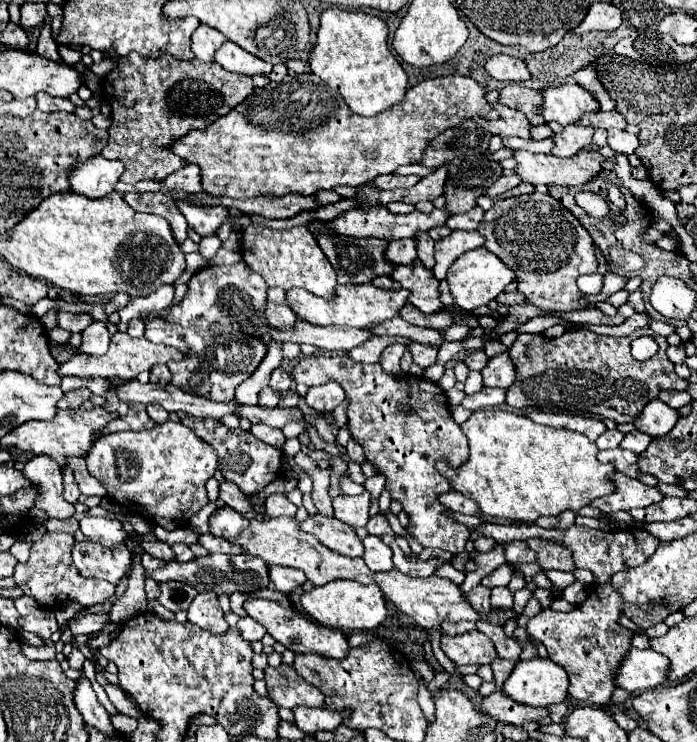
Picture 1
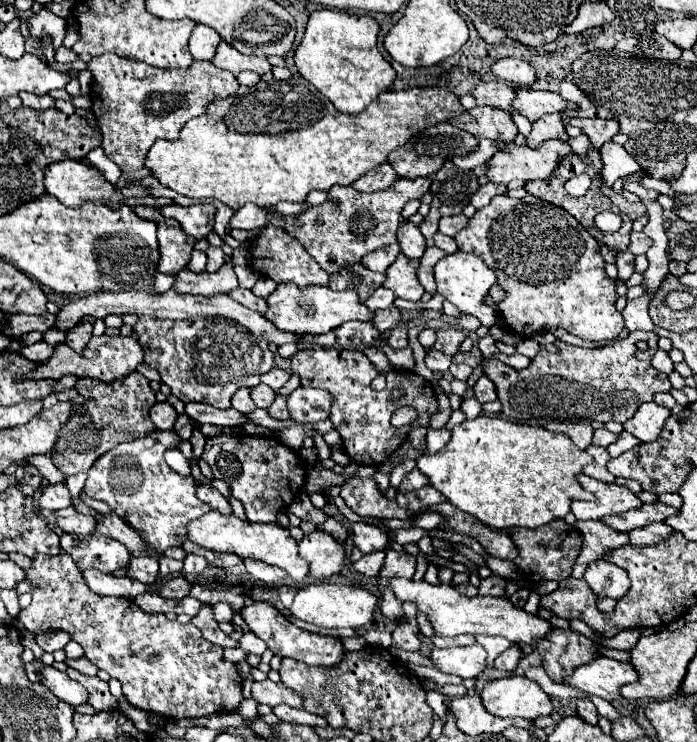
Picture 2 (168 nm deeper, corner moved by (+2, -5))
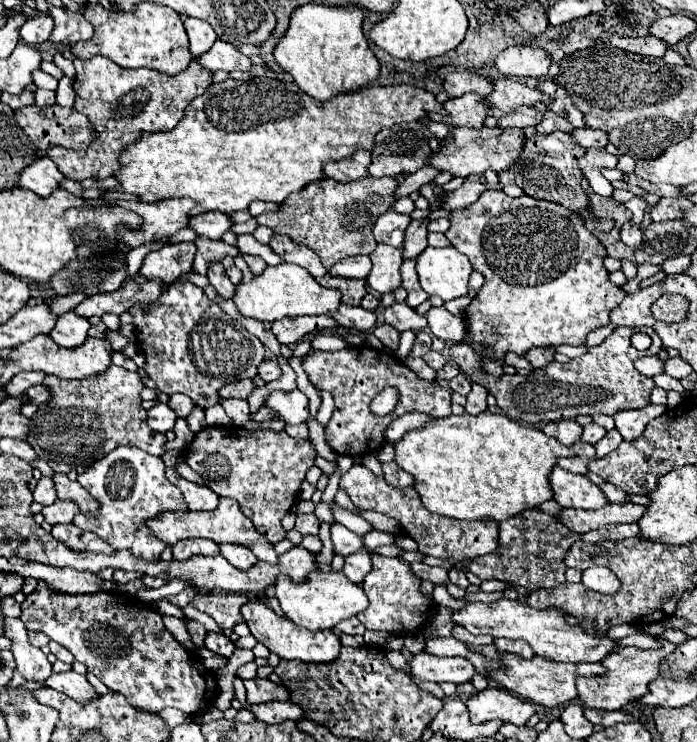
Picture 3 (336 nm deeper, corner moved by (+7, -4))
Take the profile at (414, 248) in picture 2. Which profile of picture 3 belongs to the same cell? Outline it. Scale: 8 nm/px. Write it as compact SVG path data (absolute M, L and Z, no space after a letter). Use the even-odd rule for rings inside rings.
M387 211L381 215L373 227L373 235L377 243L391 245L391 247L403 247L405 239L405 229L411 223L409 215L401 215L395 211Z

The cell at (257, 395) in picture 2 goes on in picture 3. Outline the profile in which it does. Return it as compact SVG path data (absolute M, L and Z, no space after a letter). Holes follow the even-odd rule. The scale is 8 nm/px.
M239 379L237 383L233 383L233 385L229 385L229 387L223 387L221 391L219 391L219 395L225 399L225 397L249 397L251 393L255 391L255 383L253 383L253 379Z

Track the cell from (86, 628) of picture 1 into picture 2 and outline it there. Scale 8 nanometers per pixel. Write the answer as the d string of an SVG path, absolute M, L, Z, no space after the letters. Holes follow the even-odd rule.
M54 630L54 632L46 632L46 634L38 634L36 636L36 642L38 642L38 646L42 650L56 652L56 650L62 650L70 642L70 636L66 636L60 630Z

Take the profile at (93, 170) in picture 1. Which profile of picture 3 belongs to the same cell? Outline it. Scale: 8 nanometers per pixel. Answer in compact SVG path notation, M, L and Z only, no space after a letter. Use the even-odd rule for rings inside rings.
M41 157L21 173L19 185L37 193L39 197L49 197L55 189L59 189L61 181L65 181L65 175L59 171L59 167L49 157Z

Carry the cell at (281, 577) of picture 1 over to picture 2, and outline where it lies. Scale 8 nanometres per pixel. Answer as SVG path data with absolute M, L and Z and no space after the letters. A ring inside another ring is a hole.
M244 558L242 560L244 566L246 566L246 572L256 578L256 580L262 580L262 582L276 582L276 580L282 580L286 578L286 572L282 572L280 568L274 568L266 562L260 562L260 560L250 560L250 558Z

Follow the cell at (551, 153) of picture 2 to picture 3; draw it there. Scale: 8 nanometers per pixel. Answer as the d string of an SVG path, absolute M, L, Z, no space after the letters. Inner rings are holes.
M453 129L455 135L453 143L441 143L441 153L433 153L431 165L451 171L453 175L469 177L469 175L483 175L487 169L491 171L509 171L513 163L521 157L523 145L525 145L525 133L523 129L481 129L481 131L471 131L471 129Z

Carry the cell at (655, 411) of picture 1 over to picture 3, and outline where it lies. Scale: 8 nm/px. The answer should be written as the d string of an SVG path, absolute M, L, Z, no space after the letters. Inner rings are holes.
M653 403L635 411L617 411L617 415L613 415L615 429L623 435L625 441L633 441L643 435L649 421L663 415L665 411L667 411L665 405L653 405Z

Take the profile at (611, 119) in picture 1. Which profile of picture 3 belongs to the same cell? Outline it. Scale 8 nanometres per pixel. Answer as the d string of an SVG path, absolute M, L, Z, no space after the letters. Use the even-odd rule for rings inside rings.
M581 127L581 129L573 129L571 135L585 149L601 149L601 147L607 145L607 135L603 131L599 131L599 129Z

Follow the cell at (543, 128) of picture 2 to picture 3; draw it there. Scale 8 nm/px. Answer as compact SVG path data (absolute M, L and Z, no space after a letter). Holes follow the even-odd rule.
M519 107L513 115L507 115L507 117L501 117L499 119L499 127L519 127L519 129L525 129L529 125L537 125L543 117L543 111L541 109L531 109L531 107Z

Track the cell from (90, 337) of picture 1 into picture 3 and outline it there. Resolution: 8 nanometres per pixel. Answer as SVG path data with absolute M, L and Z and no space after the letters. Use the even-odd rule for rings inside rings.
M73 311L63 313L61 319L57 319L57 327L49 333L53 337L53 341L65 349L73 349L77 345L81 345L87 339L87 331L89 331L89 321L81 315L75 315Z

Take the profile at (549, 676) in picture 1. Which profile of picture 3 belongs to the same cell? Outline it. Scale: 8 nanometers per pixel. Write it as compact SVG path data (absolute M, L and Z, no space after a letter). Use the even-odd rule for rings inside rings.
M487 687L467 701L469 717L473 723L501 719L513 725L525 725L535 715L535 705L523 697L509 693L505 687Z

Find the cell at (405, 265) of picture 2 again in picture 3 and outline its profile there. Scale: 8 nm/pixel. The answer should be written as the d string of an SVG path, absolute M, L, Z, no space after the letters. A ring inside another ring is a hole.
M379 245L371 255L373 269L367 277L367 283L373 291L383 293L393 293L395 289L401 287L401 273L399 267L403 263L403 251L395 247L385 247Z

